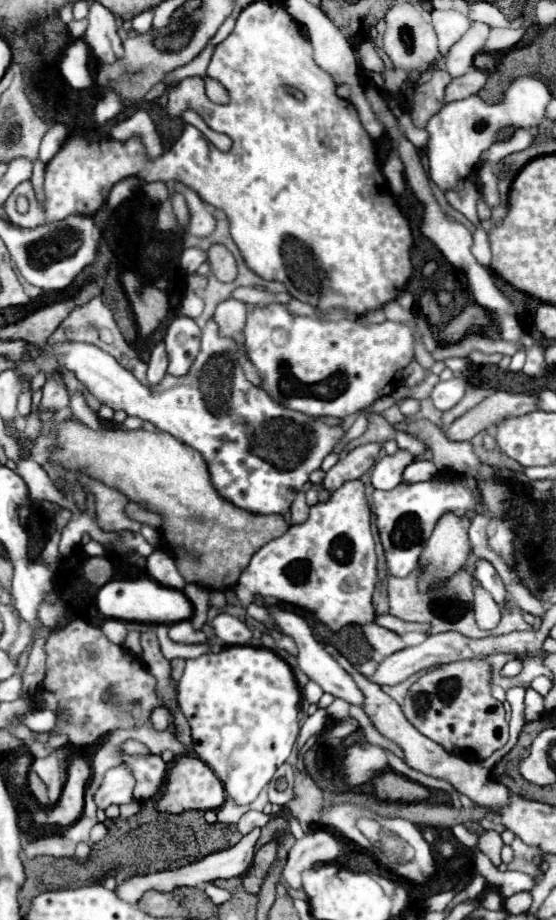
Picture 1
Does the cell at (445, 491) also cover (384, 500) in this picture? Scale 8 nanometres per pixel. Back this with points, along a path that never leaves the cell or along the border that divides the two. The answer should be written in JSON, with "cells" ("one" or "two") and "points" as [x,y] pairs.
{"cells":"one","points":[[403,505]]}

